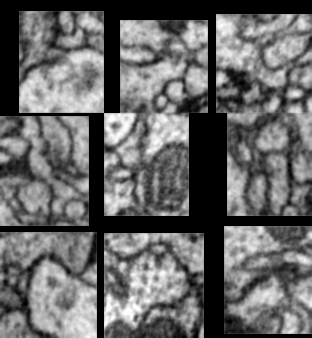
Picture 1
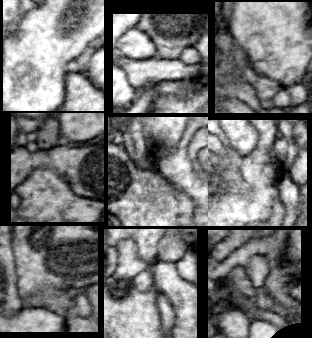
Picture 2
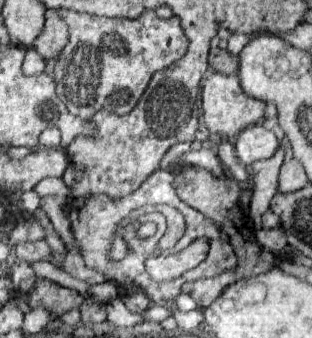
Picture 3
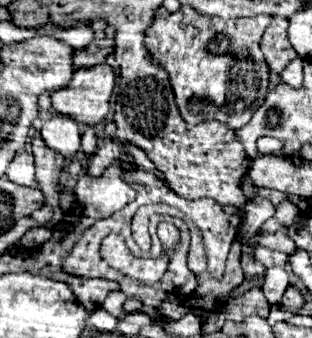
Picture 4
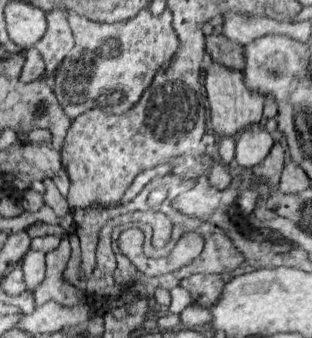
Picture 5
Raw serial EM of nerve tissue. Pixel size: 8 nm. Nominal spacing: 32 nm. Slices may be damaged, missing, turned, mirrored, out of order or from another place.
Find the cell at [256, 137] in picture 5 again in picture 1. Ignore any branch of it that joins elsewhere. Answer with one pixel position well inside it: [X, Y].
[274, 136]

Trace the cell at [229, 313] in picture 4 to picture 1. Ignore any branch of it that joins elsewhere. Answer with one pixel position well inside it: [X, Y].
[35, 198]

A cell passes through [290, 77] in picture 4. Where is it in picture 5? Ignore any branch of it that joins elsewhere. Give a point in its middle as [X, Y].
[34, 65]

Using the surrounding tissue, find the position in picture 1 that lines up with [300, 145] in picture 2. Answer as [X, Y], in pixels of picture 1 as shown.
[246, 107]

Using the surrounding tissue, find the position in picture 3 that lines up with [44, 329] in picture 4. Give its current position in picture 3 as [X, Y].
[250, 329]

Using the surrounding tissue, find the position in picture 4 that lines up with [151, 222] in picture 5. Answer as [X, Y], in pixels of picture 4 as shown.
[150, 216]

